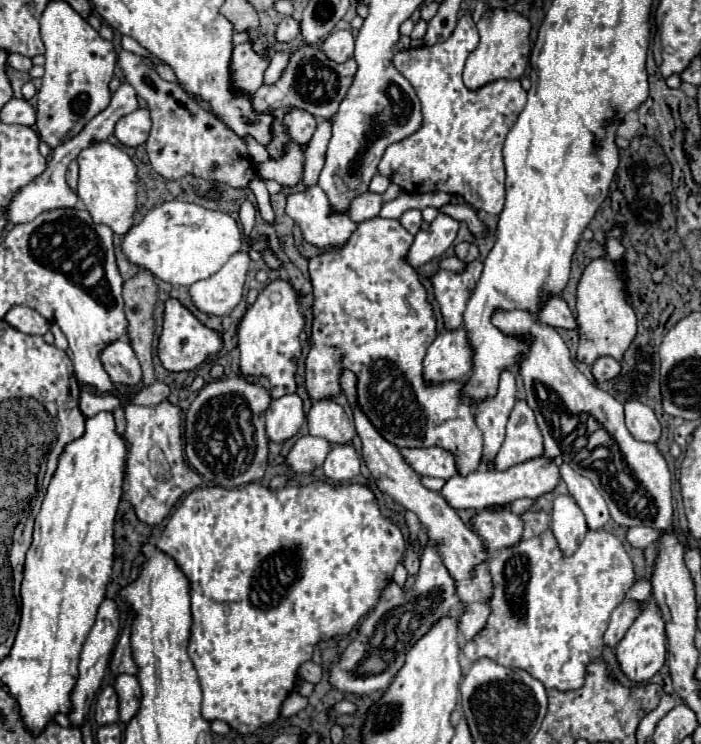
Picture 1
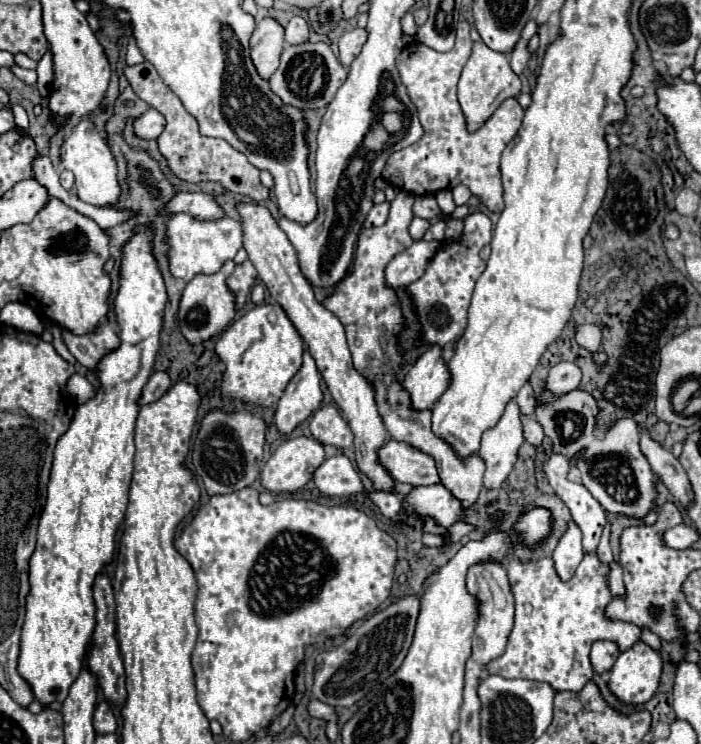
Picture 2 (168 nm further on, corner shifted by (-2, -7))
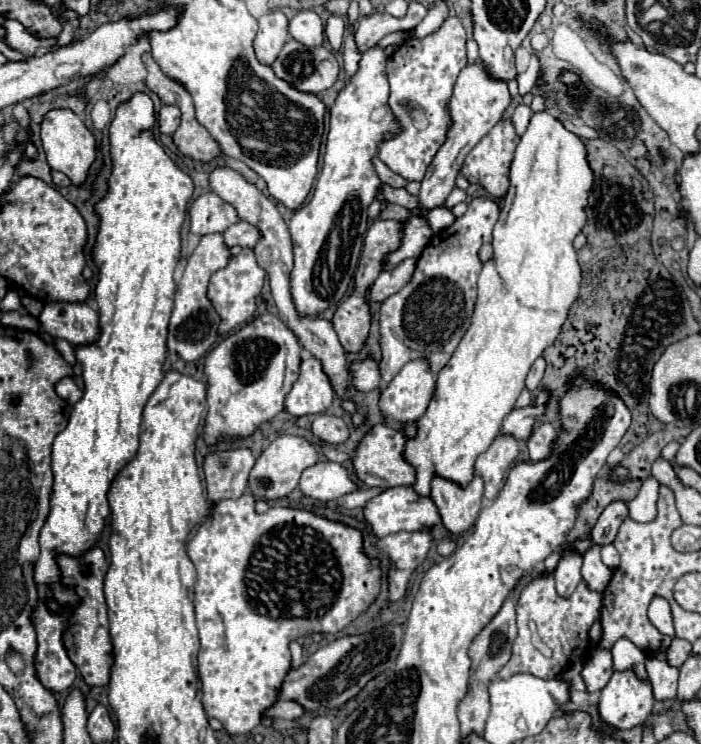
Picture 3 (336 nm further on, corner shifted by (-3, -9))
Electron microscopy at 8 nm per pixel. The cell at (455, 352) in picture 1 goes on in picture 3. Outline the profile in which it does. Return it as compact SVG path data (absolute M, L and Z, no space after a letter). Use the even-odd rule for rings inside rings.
M426 358L408 362L382 390L380 410L398 424L416 422L428 408L436 388L436 376Z

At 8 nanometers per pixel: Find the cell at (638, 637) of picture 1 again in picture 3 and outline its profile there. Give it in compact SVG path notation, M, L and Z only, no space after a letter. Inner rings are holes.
M634 670L614 672L600 694L600 718L616 728L634 728L642 724L654 708L650 680L642 680Z

